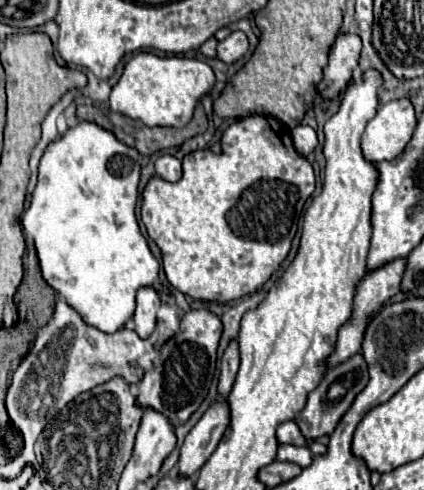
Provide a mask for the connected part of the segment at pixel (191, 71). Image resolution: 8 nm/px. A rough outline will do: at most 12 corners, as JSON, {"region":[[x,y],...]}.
{"region":[[139,52],[111,110],[185,126],[215,84],[207,62]]}

